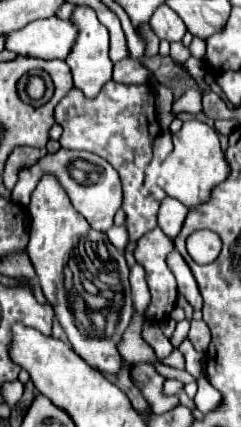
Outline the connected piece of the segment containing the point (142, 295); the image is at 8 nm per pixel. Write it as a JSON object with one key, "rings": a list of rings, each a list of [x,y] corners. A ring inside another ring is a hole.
{"rings":[[[140,264],[130,268],[130,284],[132,284],[134,306],[140,314],[144,314],[146,304],[150,304],[150,292],[148,292],[148,284],[146,284],[146,278],[144,278],[144,268]]]}

